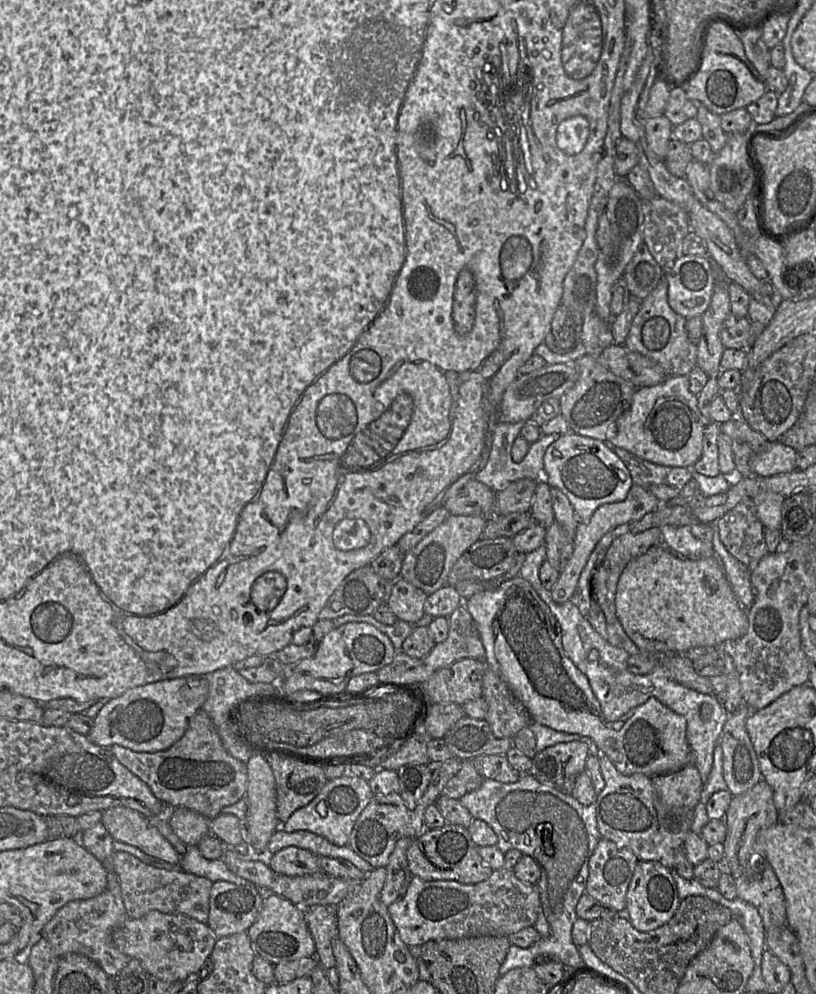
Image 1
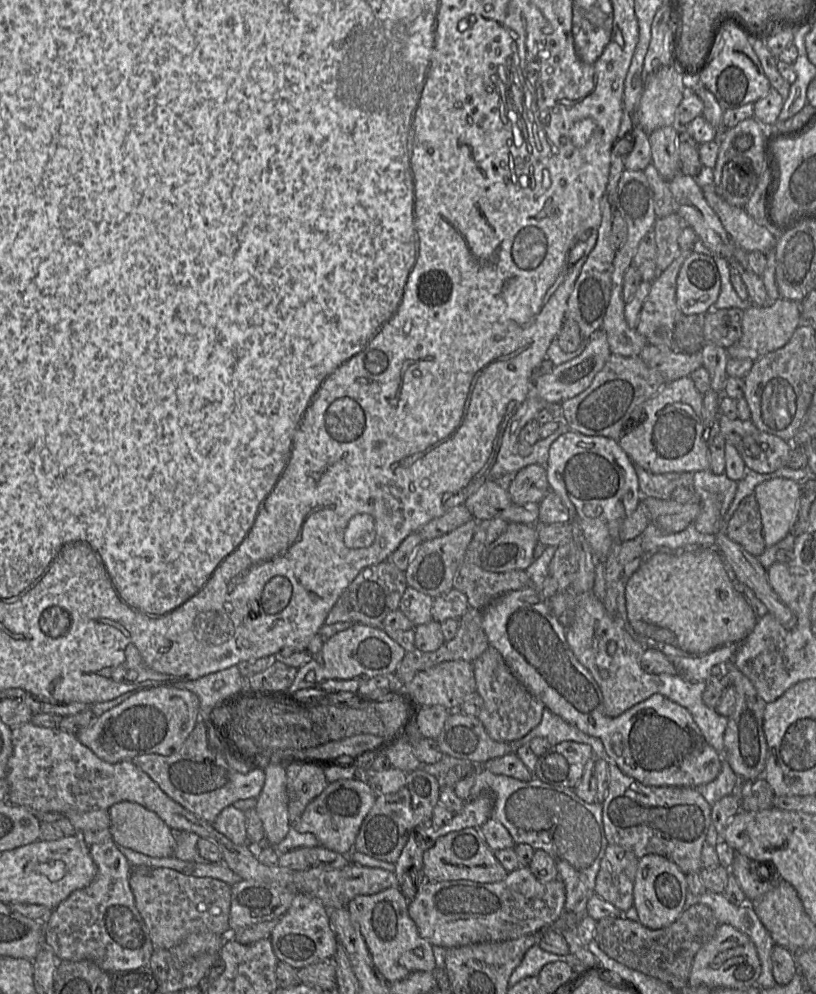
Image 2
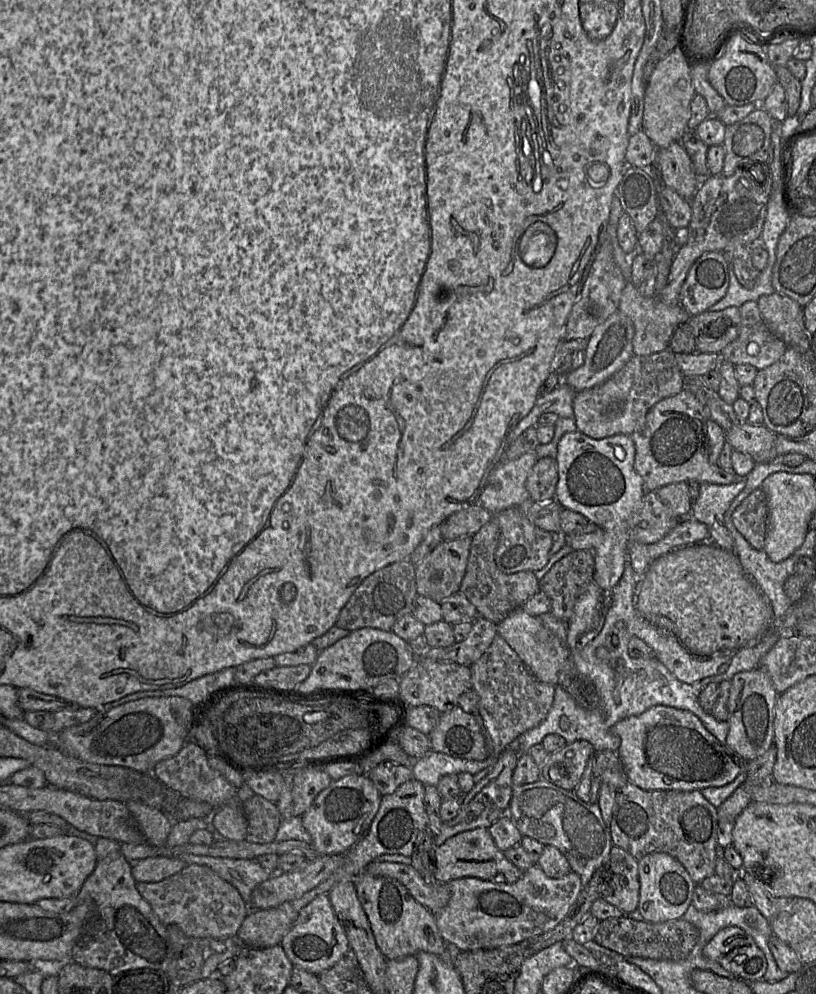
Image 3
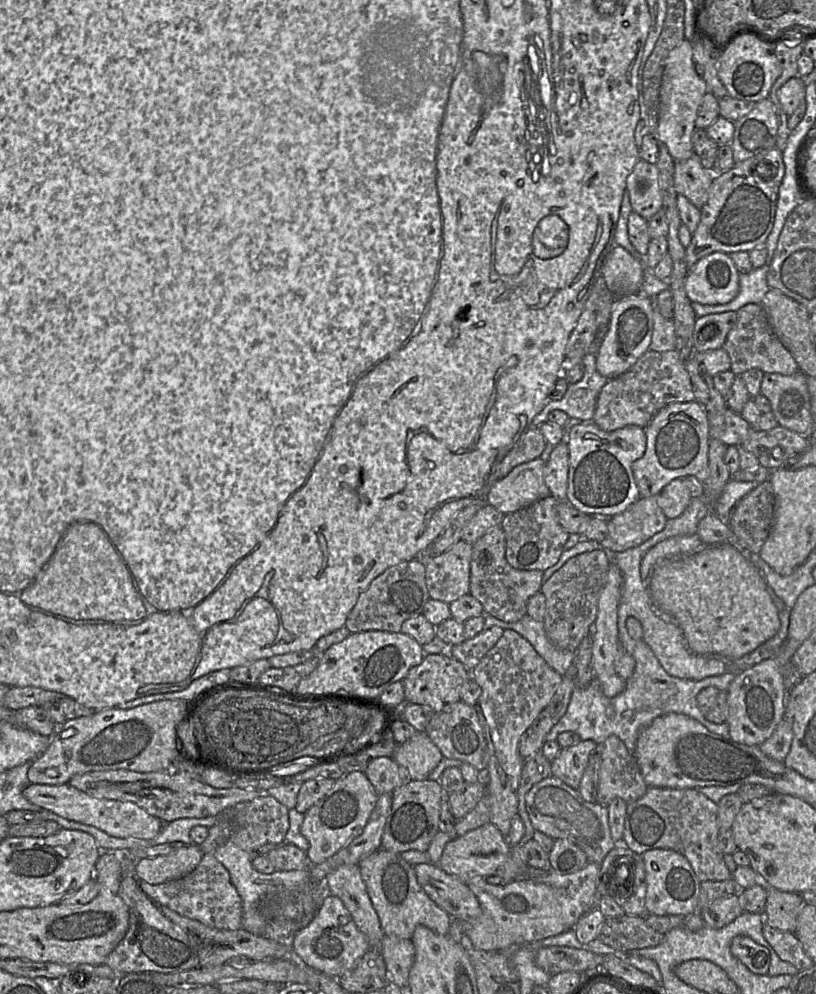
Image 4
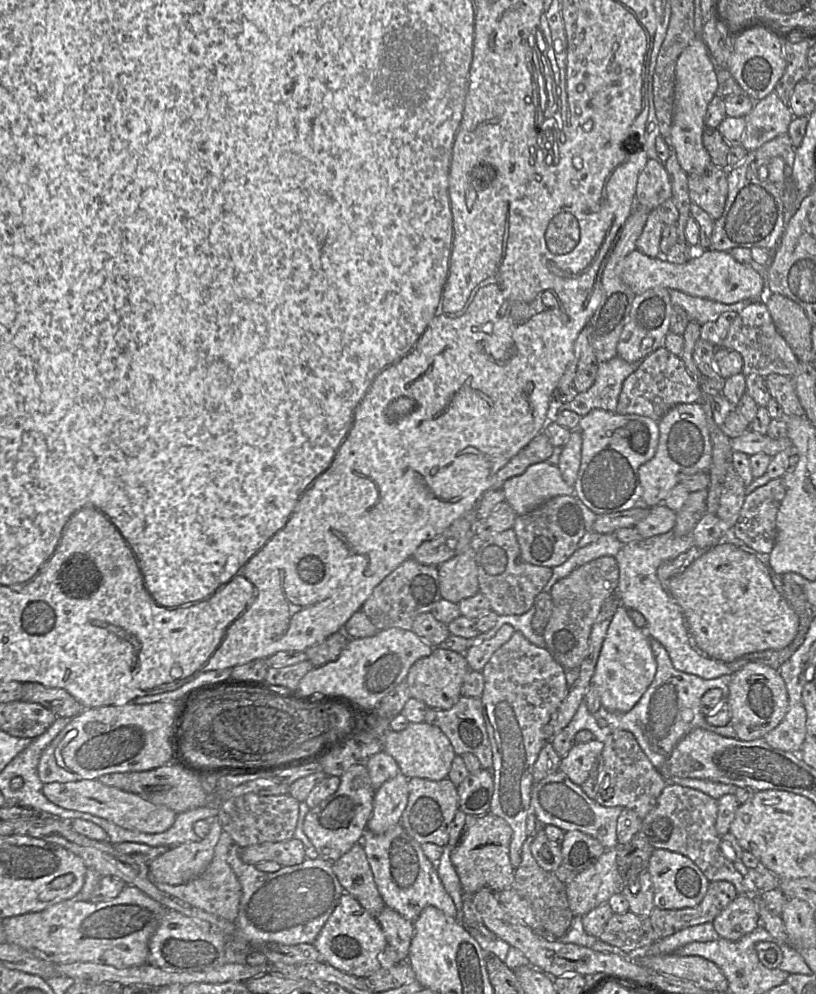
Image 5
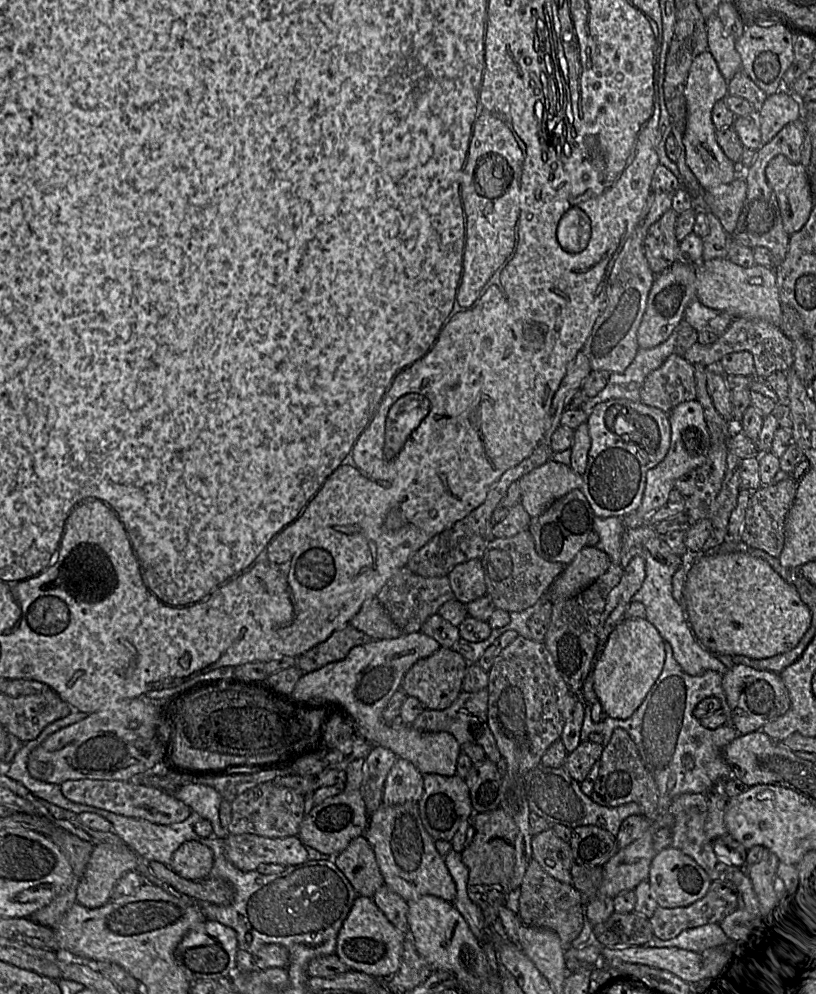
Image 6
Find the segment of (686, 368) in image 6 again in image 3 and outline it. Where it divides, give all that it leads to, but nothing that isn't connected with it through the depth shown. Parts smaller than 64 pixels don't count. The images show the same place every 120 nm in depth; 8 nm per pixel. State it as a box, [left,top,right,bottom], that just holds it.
[573,349,686,439]

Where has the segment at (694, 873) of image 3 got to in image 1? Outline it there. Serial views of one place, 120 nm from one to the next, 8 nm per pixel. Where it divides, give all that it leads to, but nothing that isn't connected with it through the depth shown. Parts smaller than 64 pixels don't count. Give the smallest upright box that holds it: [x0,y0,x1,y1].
[595,754,694,869]

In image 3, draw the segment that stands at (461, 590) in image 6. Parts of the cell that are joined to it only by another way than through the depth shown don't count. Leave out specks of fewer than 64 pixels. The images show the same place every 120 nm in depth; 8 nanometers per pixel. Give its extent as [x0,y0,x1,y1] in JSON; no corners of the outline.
[415,537,472,603]

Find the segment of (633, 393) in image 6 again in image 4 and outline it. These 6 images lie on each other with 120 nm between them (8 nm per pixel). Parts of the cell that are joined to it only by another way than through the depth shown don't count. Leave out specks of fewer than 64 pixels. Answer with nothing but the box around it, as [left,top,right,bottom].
[531,353,609,427]

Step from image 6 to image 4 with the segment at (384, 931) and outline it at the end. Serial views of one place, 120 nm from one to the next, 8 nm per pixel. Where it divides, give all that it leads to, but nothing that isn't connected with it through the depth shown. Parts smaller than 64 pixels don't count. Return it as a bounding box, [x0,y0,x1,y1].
[290,898,369,978]

